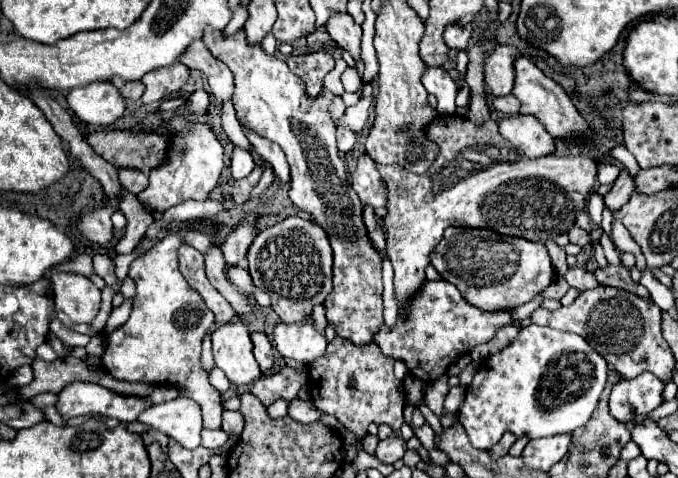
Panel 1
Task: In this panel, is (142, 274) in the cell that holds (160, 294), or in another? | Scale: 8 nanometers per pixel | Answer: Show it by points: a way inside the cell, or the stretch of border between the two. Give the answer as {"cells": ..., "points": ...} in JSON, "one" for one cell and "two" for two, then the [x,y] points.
{"cells":"one","points":[[151,283]]}

